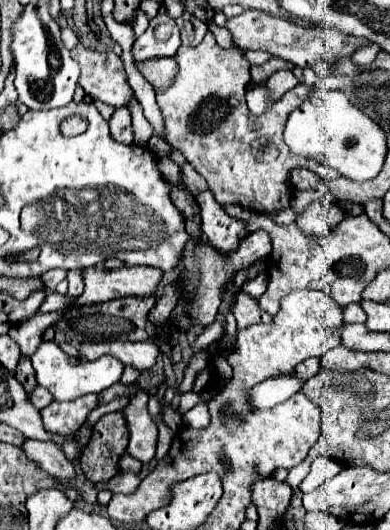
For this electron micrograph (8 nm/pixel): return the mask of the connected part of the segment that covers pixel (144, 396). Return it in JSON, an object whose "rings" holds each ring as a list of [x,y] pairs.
{"rings":[[[138,387],[138,391],[130,397],[128,405],[122,409],[124,419],[128,421],[128,431],[130,431],[130,445],[128,453],[142,463],[148,463],[154,459],[156,453],[156,439],[158,439],[158,429],[156,423],[148,411],[148,391]]]}

